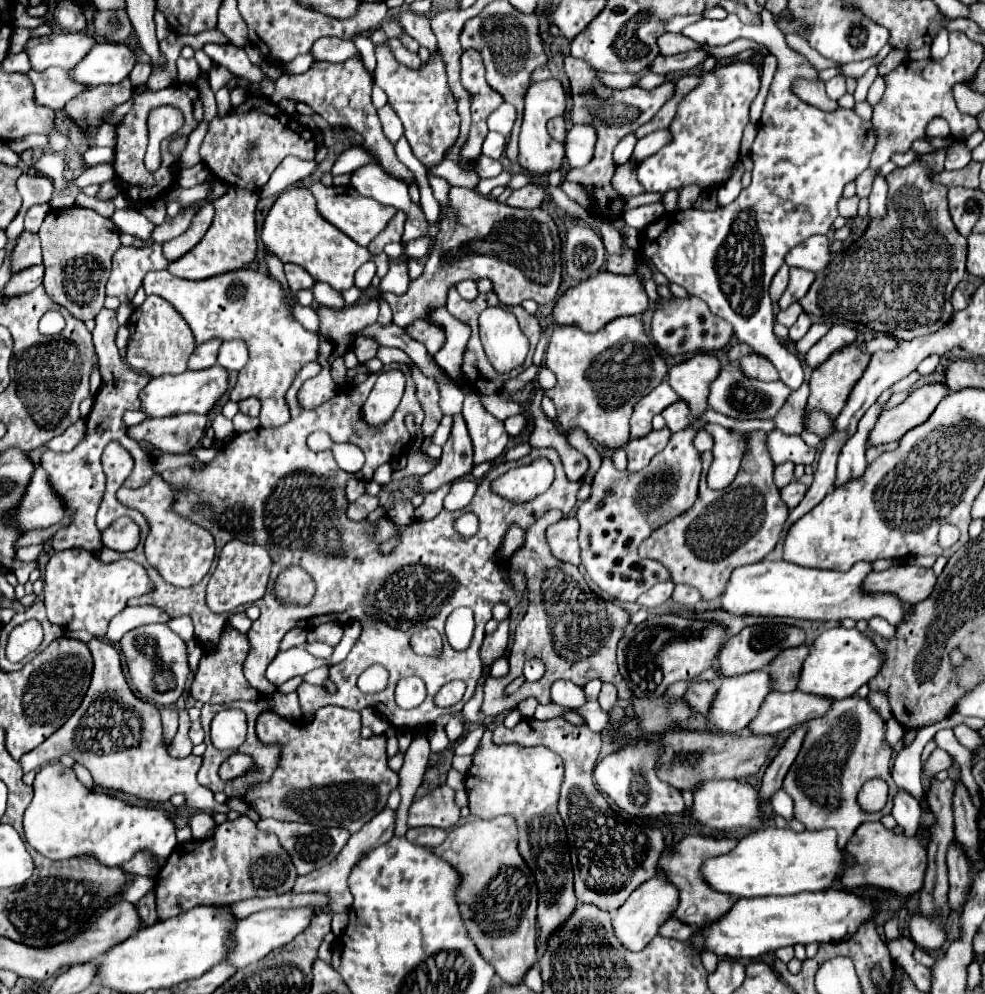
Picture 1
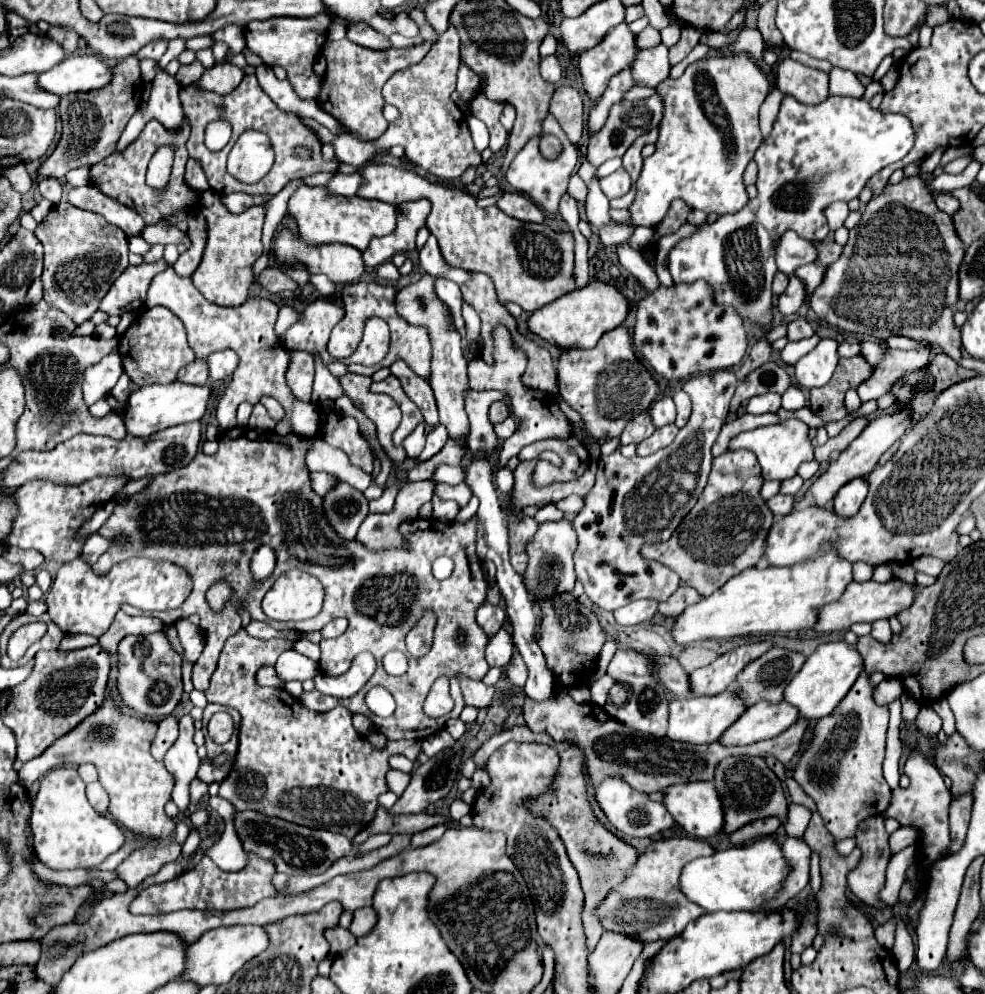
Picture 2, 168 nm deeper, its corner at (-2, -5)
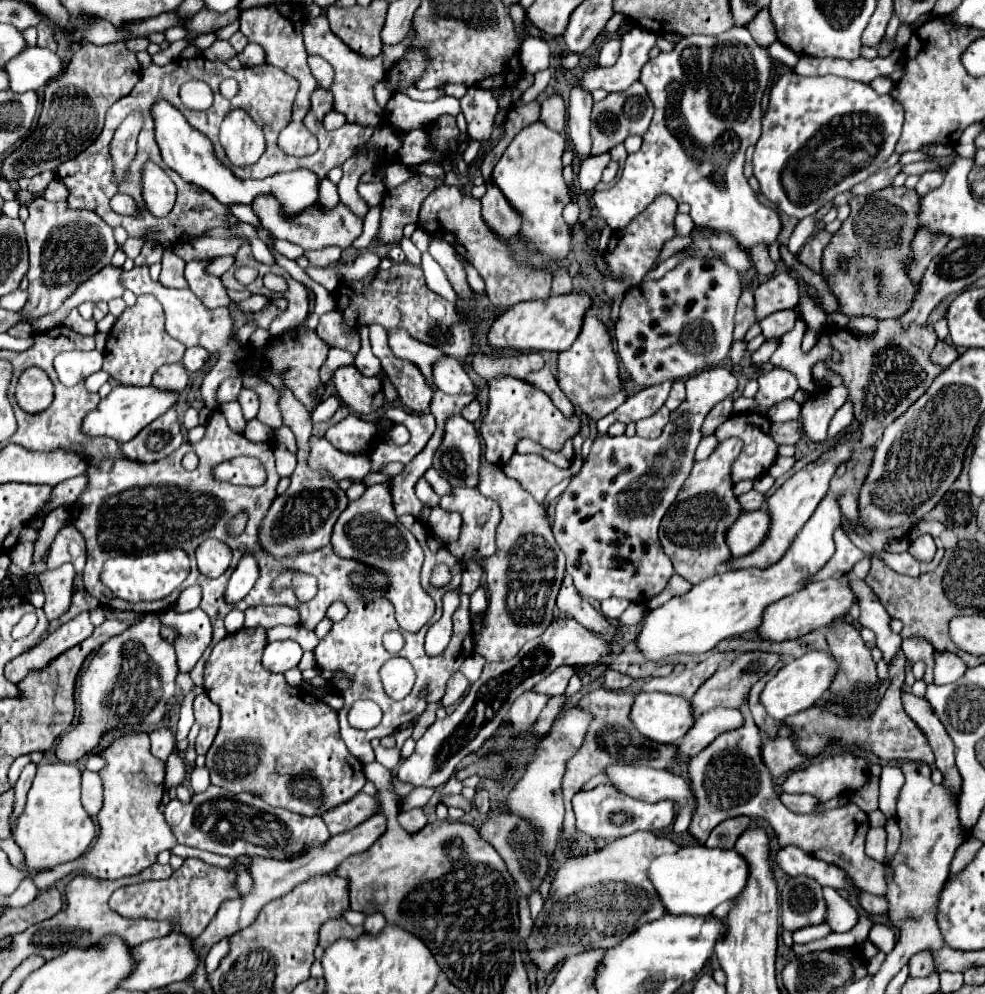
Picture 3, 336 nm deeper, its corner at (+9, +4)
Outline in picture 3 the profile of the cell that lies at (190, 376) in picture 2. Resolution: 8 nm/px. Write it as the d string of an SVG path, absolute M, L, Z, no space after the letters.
M180 363L160 367L160 371L156 371L156 375L152 377L152 387L158 391L180 393L186 387L186 383L188 383L188 373L184 371L184 367L180 367Z

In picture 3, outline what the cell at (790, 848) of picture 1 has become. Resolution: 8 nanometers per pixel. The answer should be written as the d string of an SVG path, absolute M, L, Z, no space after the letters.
M704 845L682 847L672 855L654 857L648 867L648 879L660 895L670 915L710 915L720 903L734 899L748 879L748 865L734 849L708 849Z

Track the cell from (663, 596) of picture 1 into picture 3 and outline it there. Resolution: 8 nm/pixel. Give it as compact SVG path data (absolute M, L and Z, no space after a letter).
M604 599L602 601L602 615L606 617L606 619L618 619L620 617L620 613L626 609L630 605L630 601L626 601L626 599Z

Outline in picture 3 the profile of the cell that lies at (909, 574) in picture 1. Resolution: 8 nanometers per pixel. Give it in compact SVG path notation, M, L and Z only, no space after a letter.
M834 577L818 583L806 583L800 591L768 605L762 613L762 623L758 627L758 637L764 641L788 641L788 639L798 639L814 629L826 627L832 619L844 617L852 603L856 603L856 595L848 591L848 577Z

